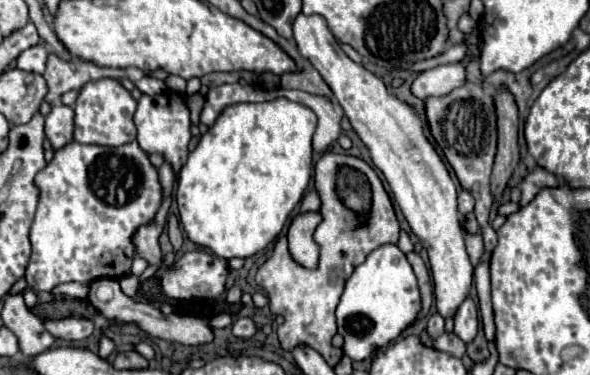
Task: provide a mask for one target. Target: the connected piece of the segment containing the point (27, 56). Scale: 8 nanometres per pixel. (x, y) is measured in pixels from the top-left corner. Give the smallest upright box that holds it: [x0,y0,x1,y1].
[17,44,47,74]

